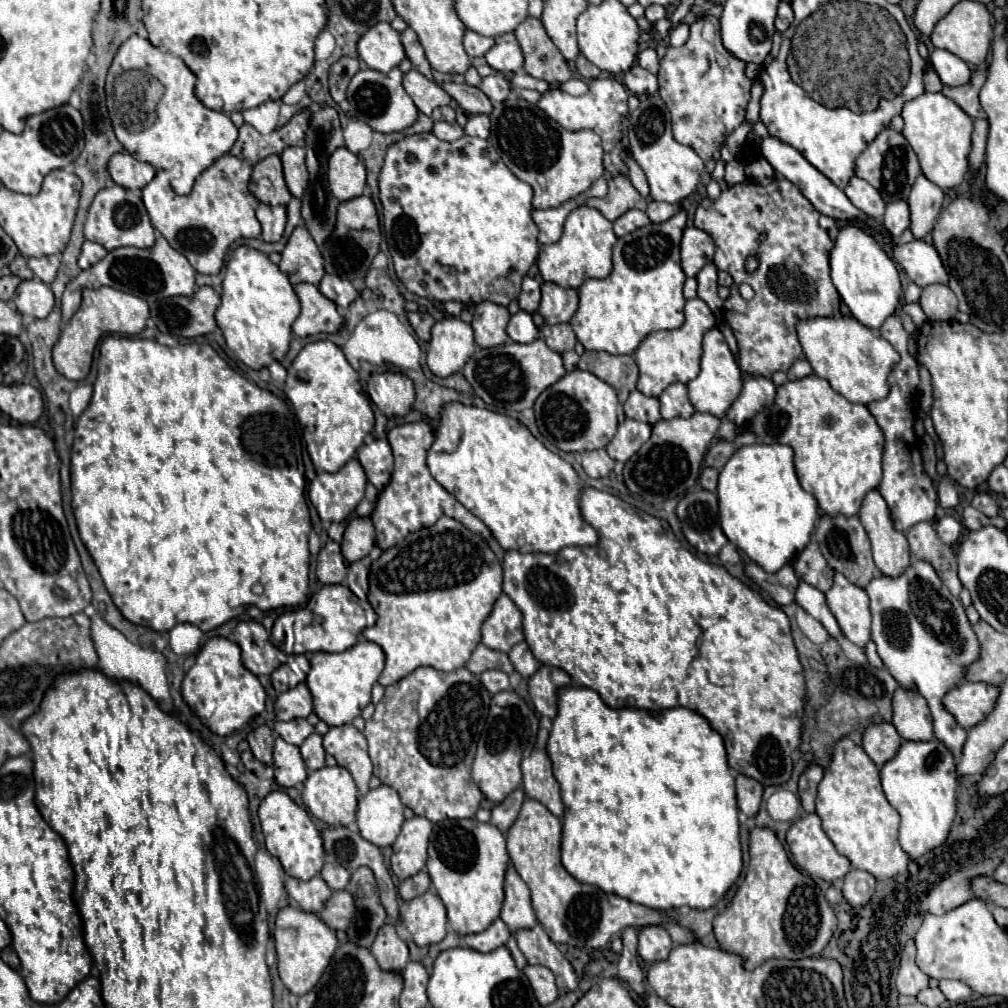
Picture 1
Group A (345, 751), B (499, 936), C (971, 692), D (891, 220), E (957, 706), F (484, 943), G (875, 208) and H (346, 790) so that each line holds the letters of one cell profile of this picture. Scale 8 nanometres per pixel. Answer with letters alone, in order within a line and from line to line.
A
B F
C E
D
G
H

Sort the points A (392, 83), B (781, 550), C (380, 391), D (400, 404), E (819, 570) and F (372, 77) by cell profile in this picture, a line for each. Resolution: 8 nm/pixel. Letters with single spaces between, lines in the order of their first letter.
A F
B
C D
E

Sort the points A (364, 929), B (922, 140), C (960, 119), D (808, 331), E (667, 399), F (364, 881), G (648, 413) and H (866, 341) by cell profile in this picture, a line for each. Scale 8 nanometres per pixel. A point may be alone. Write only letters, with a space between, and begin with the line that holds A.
A F
B C
D H
E
G

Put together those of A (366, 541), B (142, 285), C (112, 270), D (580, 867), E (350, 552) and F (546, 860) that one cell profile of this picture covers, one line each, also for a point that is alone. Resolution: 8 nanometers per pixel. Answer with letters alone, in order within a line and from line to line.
A E
B C
D
F

